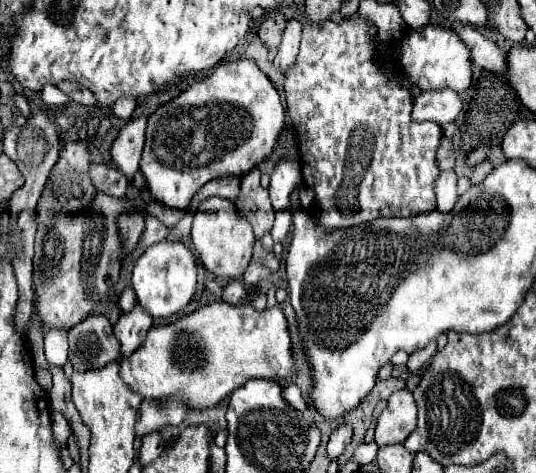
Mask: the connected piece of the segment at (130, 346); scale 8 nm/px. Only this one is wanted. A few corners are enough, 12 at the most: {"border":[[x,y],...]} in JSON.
{"border":[[139,303],[113,325],[123,357],[141,347],[151,315]]}

